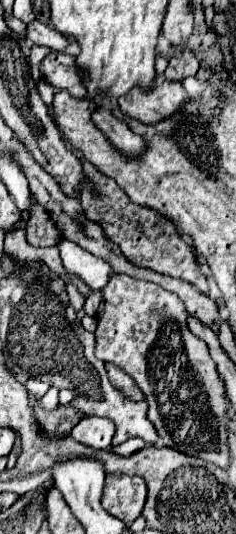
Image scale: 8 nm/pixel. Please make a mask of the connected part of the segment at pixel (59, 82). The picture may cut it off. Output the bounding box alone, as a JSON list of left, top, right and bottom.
[40,52,86,96]

